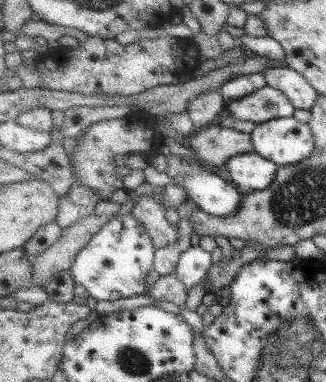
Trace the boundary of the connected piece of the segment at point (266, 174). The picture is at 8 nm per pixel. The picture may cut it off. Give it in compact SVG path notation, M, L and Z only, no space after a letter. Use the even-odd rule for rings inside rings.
M256 151L235 155L227 165L233 183L243 188L253 189L254 192L269 189L281 166Z

